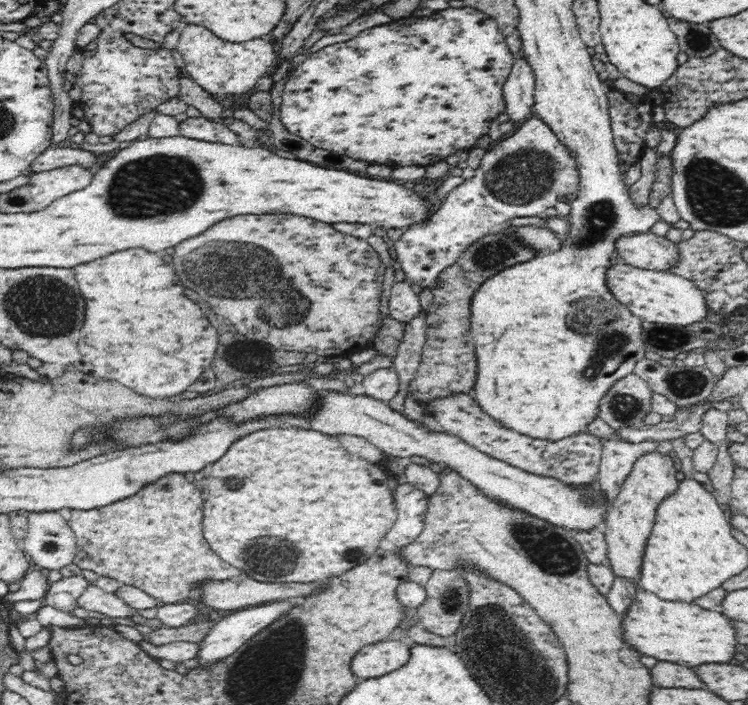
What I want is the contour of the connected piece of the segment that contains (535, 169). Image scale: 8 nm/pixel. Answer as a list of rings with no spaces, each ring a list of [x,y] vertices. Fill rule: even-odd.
[[[534,115],[528,116],[516,125],[507,139],[495,143],[493,149],[483,156],[474,177],[454,187],[454,190],[447,194],[438,211],[430,216],[428,222],[409,226],[403,231],[401,237],[393,242],[397,260],[402,266],[401,271],[410,282],[432,290],[436,287],[440,274],[458,260],[464,248],[468,248],[474,241],[486,236],[492,226],[498,226],[502,222],[509,222],[513,218],[522,218],[522,216],[543,216],[545,210],[554,207],[558,200],[574,195],[578,190],[578,180],[578,167],[570,151],[558,141],[554,131],[546,126],[543,120]]]

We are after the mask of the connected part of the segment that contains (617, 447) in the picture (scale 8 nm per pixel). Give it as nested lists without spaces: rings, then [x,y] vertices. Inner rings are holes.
[[[599,417],[589,424],[587,432],[600,439],[602,456],[596,484],[612,502],[618,496],[634,463],[641,456],[656,451],[659,442],[626,442]]]

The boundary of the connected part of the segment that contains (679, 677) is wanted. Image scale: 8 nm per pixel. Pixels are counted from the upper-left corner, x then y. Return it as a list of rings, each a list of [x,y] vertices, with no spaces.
[[[658,662],[652,668],[652,682],[658,688],[706,688],[694,670],[672,662]]]

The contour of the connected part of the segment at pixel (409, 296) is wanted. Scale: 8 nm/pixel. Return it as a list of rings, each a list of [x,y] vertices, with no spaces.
[[[404,281],[394,284],[386,305],[389,308],[389,316],[404,324],[408,324],[422,312],[419,294],[416,294]]]

